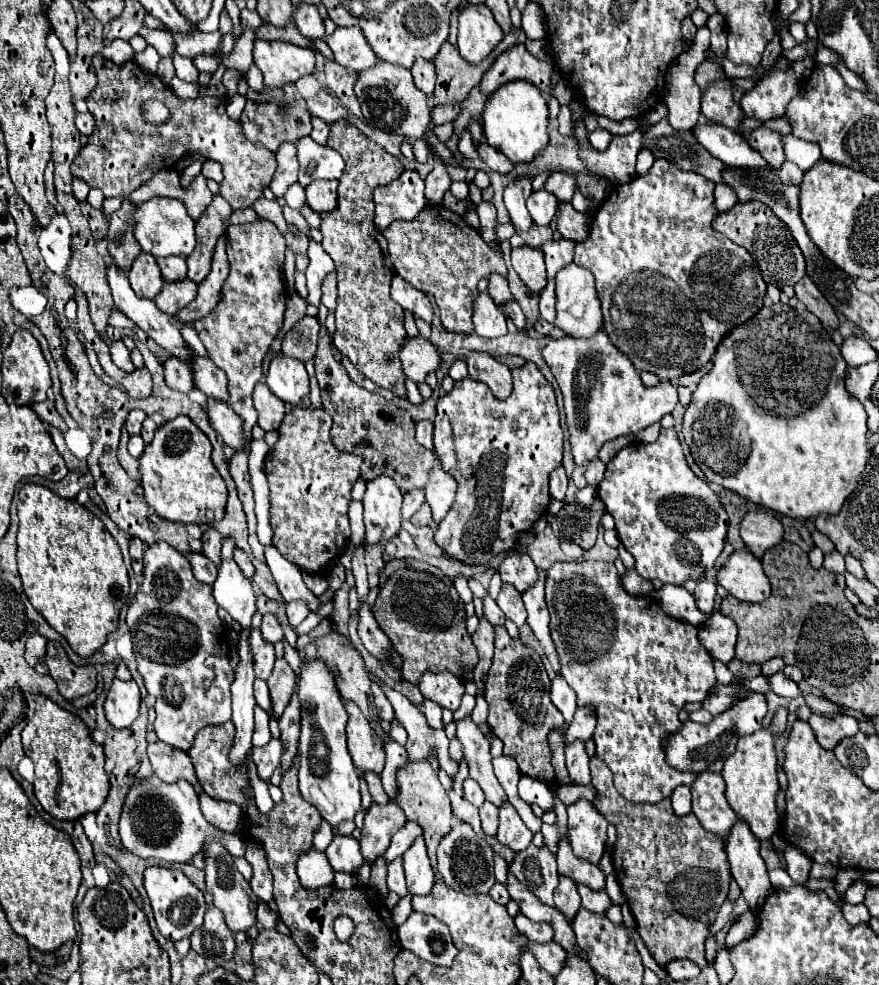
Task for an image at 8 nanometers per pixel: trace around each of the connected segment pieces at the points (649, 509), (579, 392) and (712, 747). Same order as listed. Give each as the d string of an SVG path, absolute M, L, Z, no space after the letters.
M674 428L660 430L660 436L652 444L636 442L622 448L616 458L606 466L604 480L598 486L598 496L606 504L606 510L616 520L616 532L624 548L634 556L636 572L646 578L658 578L662 584L684 584L686 580L700 580L710 570L724 548L728 530L728 514L718 502L718 496L710 486L700 480L684 460L682 446Z
M604 330L590 338L564 334L558 340L550 340L542 350L542 358L564 394L566 424L576 464L594 460L604 442L622 434L638 434L646 426L660 422L678 404L678 392L670 382L660 382L656 388L644 386L634 364L610 344Z
M750 694L748 698L736 702L726 712L718 714L710 724L696 724L692 720L684 722L668 740L664 740L664 754L672 768L684 772L704 772L714 760L726 760L736 750L736 738L742 734L752 734L762 728L762 718L766 716L766 698L764 694Z

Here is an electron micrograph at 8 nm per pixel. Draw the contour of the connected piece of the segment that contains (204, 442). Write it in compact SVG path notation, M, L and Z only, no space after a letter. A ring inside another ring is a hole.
M178 416L156 430L154 440L144 448L138 462L140 462L140 484L144 488L144 500L150 504L150 508L154 508L158 516L182 524L190 522L210 524L214 520L222 520L226 506L226 484L218 474L218 470L214 468L210 452L212 452L210 440L206 438L204 432L200 432L200 428L196 428L196 424L192 424L192 420L188 420L188 416Z

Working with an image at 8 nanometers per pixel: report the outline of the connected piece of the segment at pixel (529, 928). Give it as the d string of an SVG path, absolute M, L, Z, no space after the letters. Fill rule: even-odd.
M522 912L516 914L514 918L516 922L516 928L532 942L550 942L552 940L552 924L540 924L540 922L534 922L534 920L528 920Z

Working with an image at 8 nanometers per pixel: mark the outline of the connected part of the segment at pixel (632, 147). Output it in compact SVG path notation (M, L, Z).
M570 102L572 110L572 120L578 122L574 124L576 128L576 138L578 138L578 158L584 162L588 172L610 180L612 184L626 184L636 176L634 166L636 166L636 156L640 150L640 140L646 128L638 128L632 134L626 136L612 136L610 146L604 152L598 152L590 146L586 128L582 122L582 106L578 102Z

